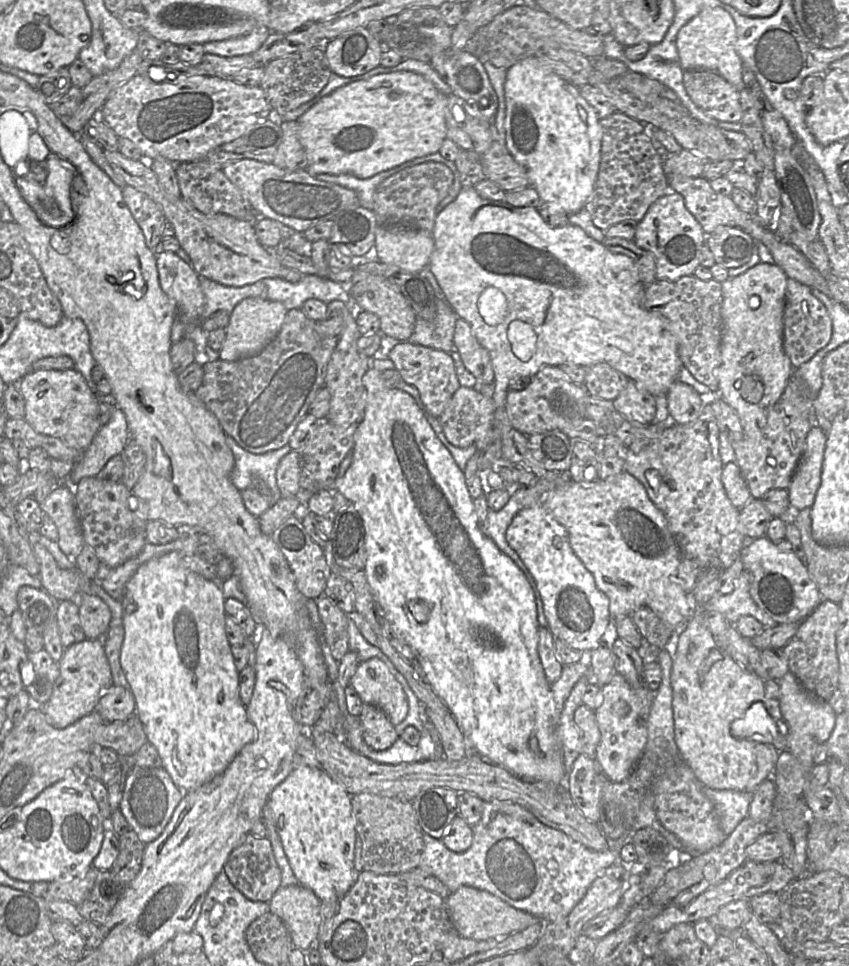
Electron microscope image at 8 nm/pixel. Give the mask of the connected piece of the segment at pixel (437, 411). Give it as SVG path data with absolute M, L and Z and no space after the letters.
M404 341L393 346L387 356L393 361L402 379L419 391L426 414L439 418L461 386L450 354Z

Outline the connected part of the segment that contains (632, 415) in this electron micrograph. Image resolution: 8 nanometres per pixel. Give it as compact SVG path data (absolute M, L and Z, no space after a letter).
M631 380L613 404L616 412L637 425L650 425L656 414L655 397Z

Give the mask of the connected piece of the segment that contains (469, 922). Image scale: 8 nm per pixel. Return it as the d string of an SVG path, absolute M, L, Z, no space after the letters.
M462 886L446 899L451 922L458 934L467 939L484 941L506 938L528 926L542 921L527 912L518 910L493 894L471 886Z

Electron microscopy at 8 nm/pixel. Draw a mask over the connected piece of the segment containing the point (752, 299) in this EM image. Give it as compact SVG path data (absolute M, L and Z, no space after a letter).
M759 263L745 273L721 283L722 289L722 337L721 359L717 368L718 396L732 407L741 421L744 435L758 439L766 425L769 409L779 401L794 367L783 347L783 316L787 276L775 263Z

